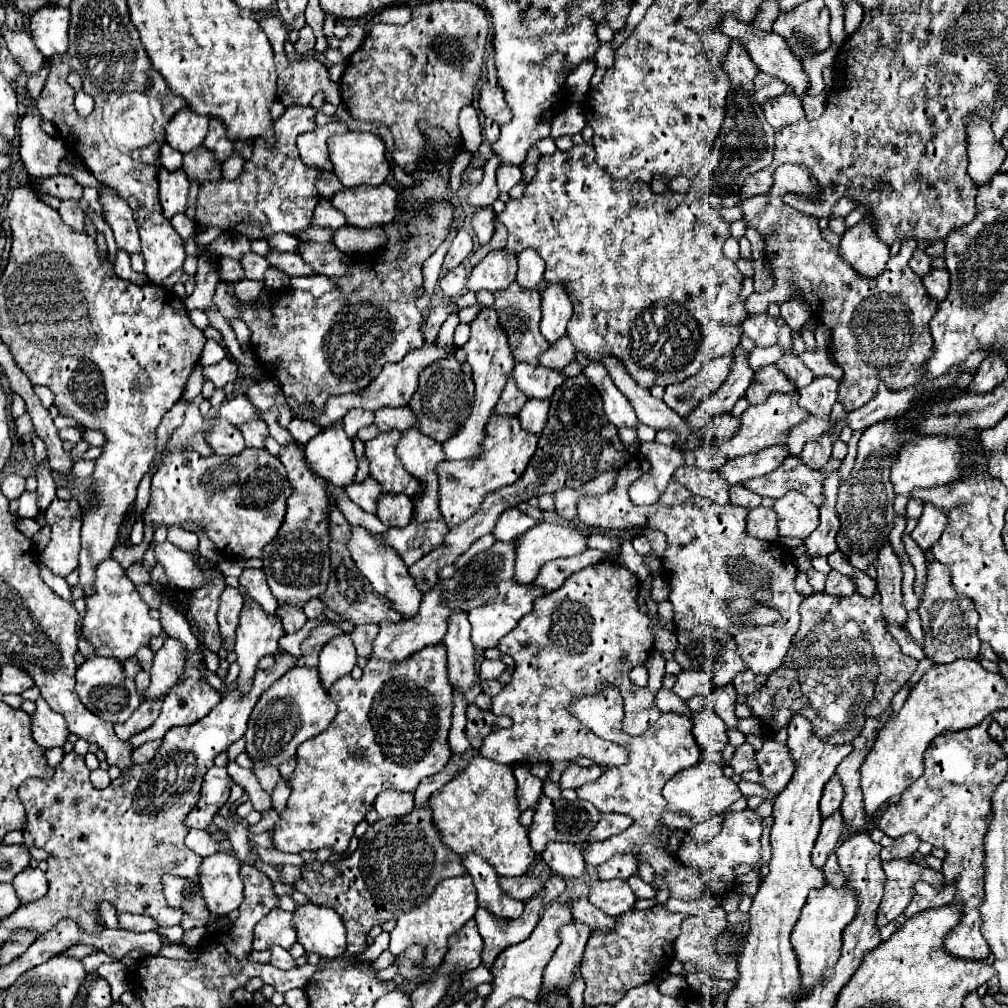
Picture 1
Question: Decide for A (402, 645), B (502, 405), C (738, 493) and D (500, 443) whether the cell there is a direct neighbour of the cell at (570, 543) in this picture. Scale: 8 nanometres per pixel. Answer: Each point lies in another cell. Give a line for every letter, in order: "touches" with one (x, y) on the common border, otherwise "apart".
A: touches (515, 557)
B: apart
C: apart
D: apart

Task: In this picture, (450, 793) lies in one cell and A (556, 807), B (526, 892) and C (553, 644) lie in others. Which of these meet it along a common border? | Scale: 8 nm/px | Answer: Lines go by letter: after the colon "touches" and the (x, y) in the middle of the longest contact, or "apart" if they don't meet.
A: touches (530, 843)
B: touches (514, 876)
C: touches (494, 760)

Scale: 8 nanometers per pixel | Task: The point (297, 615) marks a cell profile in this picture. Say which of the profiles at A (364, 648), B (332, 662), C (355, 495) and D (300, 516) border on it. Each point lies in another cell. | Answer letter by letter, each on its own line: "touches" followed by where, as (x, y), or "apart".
A: apart
B: apart
C: apart
D: touches (291, 602)

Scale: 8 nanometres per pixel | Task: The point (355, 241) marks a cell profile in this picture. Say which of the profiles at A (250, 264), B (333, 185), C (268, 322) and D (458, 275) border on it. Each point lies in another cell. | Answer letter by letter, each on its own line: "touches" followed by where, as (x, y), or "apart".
A: apart
B: apart
C: touches (377, 248)
D: apart

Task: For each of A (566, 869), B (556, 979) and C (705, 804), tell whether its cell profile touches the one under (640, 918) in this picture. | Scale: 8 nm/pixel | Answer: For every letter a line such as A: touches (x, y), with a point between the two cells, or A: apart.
A: apart
B: touches (584, 948)
C: apart

